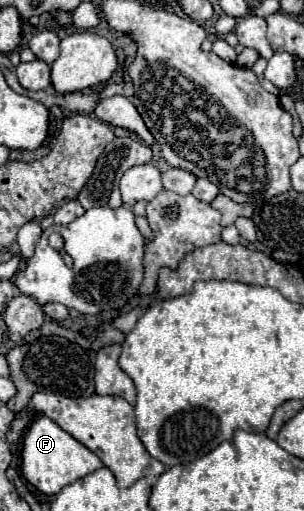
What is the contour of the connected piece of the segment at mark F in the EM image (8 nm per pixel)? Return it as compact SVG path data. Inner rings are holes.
M45 415L35 417L31 427L27 429L21 459L25 479L45 495L57 495L65 485L103 467L103 461L93 451L89 451L83 443L73 439L67 431L63 431L55 421L51 421Z

